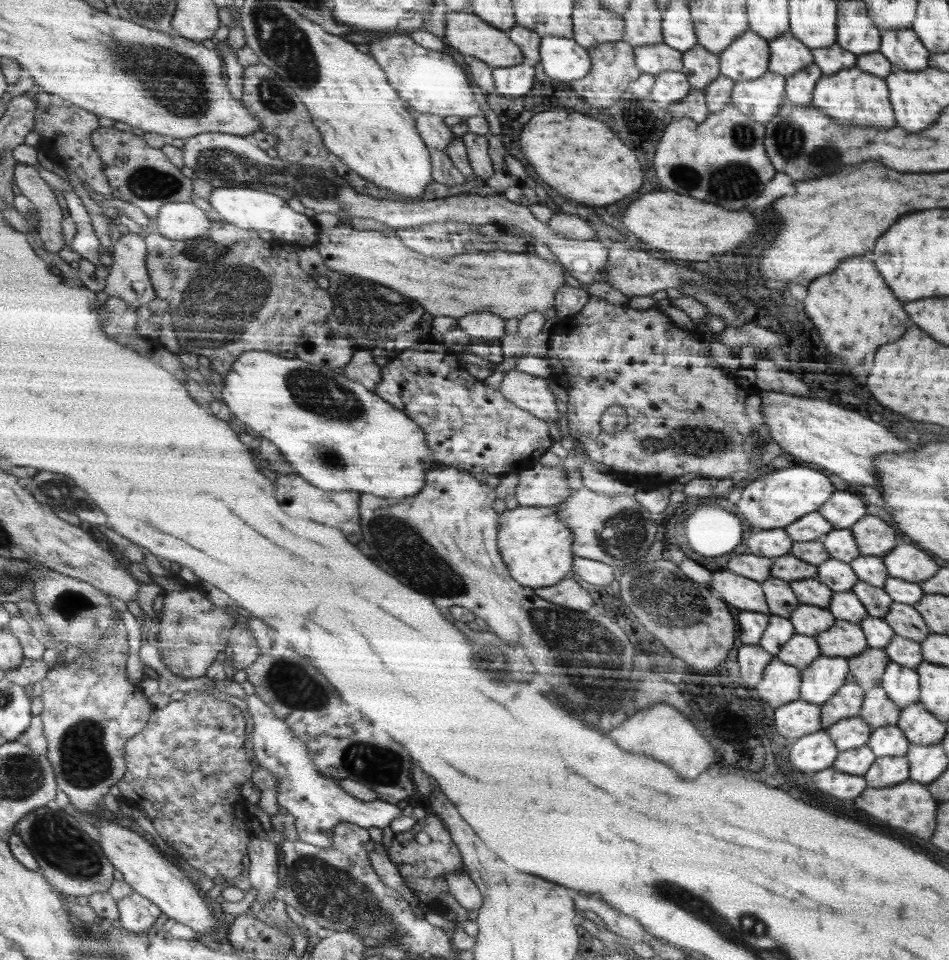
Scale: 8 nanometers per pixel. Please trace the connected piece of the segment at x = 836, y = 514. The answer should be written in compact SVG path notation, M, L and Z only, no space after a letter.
M838 490L818 512L833 523L834 529L846 529L866 515L866 508L858 496Z

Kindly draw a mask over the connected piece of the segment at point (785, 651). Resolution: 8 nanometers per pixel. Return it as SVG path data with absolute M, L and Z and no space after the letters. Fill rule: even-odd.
M794 633L776 656L790 666L803 669L813 664L821 655L822 650L815 637Z

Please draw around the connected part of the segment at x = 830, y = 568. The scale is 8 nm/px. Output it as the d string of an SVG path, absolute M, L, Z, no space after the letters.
M828 557L828 560L822 562L817 568L817 579L832 592L850 591L854 583L859 580L849 563L834 557Z

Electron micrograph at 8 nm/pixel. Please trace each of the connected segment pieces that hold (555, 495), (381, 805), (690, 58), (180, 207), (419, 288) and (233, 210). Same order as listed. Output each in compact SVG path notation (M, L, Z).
M562 464L553 467L541 465L518 473L515 496L519 506L556 506L569 494L569 479Z
M246 696L246 706L254 719L252 730L252 751L257 764L276 778L276 798L278 804L294 816L294 827L299 842L306 842L319 847L330 847L332 831L343 823L354 824L370 829L382 828L390 825L396 817L402 815L402 810L394 803L382 798L372 802L348 794L340 788L330 777L322 775L316 764L309 756L307 744L300 737L294 735L288 723L283 722L272 712L268 704L262 702L258 696Z
M703 46L686 50L684 54L684 68L681 70L689 77L689 82L696 90L704 90L706 86L720 75L719 55L708 52Z
M192 201L166 204L154 228L173 240L208 237L212 229L213 222L208 214Z
M345 223L322 230L315 248L330 271L380 282L408 298L414 298L434 316L459 319L470 312L490 310L498 317L520 319L532 310L546 313L548 308L554 308L557 290L566 285L562 267L538 254L494 251L430 258L405 246L394 233L356 230Z
M233 186L216 189L209 202L223 218L223 221L236 227L256 231L265 230L272 233L274 238L281 243L293 244L294 242L300 242L300 244L304 244L304 248L312 247L312 244L316 242L314 222L308 216L294 212L286 204L287 200L282 200L280 196L274 193L260 192L256 187Z

